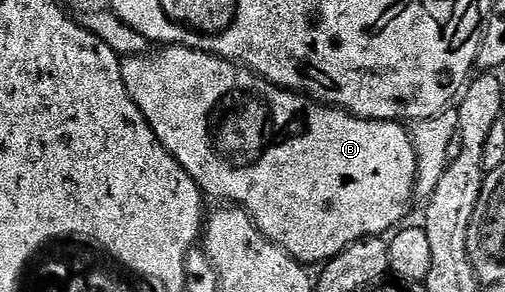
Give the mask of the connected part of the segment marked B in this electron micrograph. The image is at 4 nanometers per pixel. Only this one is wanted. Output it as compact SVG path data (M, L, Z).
M165 46L143 56L127 56L121 61L121 69L127 94L133 99L135 106L139 106L143 118L147 118L155 138L159 138L162 146L177 159L179 166L187 170L189 177L201 187L202 193L206 197L214 196L215 199L221 200L217 202L228 202L230 205L244 208L245 213L252 218L253 225L270 242L278 244L301 264L324 265L355 242L370 236L384 237L392 233L402 223L400 220L408 214L409 203L415 200L417 159L413 140L409 137L409 128L404 123L396 120L360 120L358 116L349 115L343 108L319 104L299 92L286 92L278 84L264 80L263 77L255 75L240 64L233 63L232 60L224 60L222 56L212 56L210 52L196 52L193 48Z

